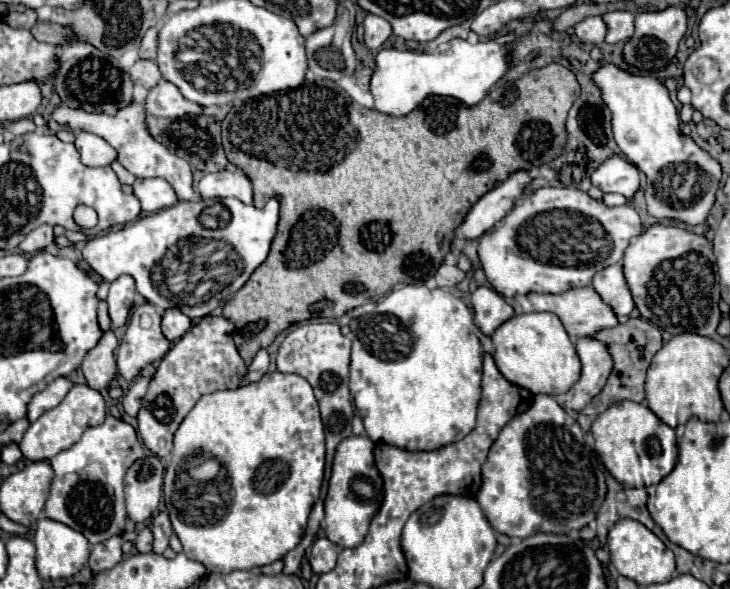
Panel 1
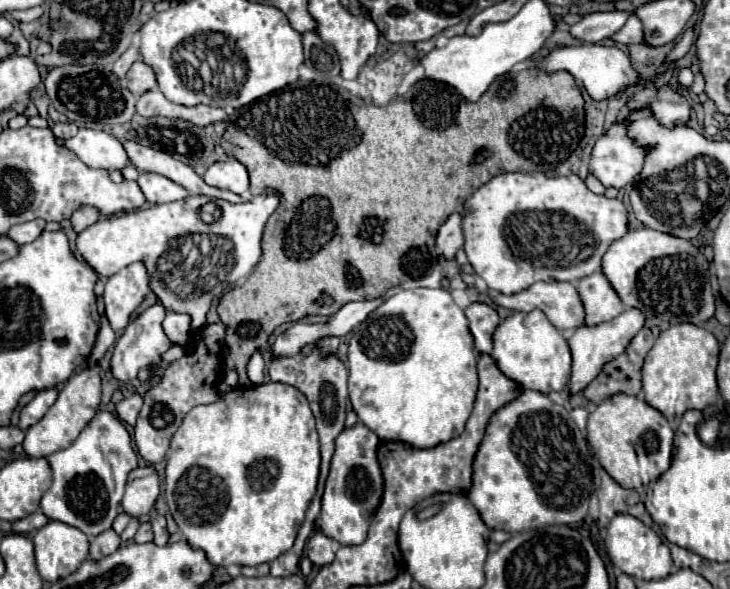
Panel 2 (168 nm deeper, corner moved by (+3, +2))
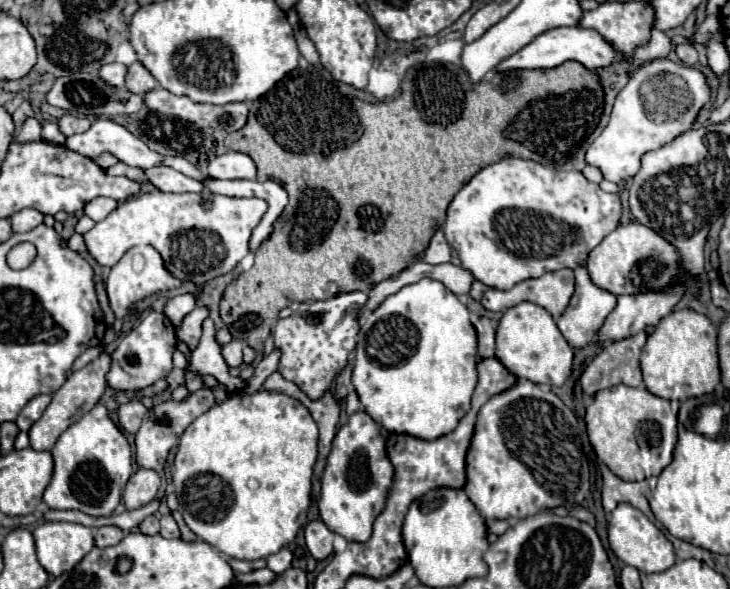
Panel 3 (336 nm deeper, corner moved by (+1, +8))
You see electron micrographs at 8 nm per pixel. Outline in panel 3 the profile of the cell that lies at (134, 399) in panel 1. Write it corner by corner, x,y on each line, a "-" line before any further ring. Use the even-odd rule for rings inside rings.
132,400
128,404
122,404
118,408
118,418
120,418
120,428
128,434
136,434
140,424
142,424
142,418
146,416
146,408
140,400

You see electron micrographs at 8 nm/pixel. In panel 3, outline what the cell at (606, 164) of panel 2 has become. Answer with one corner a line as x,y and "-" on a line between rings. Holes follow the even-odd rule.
656,58
644,64
620,90
612,108
610,122
588,148
586,162
590,166
596,166
602,172
604,180
616,184
626,182
640,170
642,154
662,148
682,132
690,130
700,108
710,102
710,98
710,86
702,70
684,66
682,62
672,62
668,58

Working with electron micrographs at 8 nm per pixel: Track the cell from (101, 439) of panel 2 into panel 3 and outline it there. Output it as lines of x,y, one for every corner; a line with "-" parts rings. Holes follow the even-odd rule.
96,404
76,420
52,448
54,476
44,490
44,502
52,510
80,510
90,516
110,516
120,502
122,488
132,474
132,452
126,436
110,420
108,410

